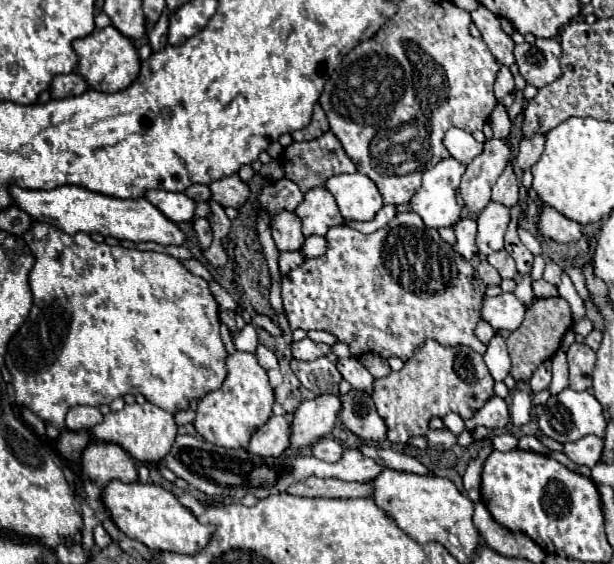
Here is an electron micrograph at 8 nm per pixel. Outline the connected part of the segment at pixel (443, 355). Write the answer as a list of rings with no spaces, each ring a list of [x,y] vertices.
[[[425,341],[401,371],[391,371],[387,377],[373,381],[373,399],[389,427],[387,439],[393,443],[407,443],[415,435],[425,435],[433,417],[443,419],[447,413],[457,413],[469,419],[491,397],[493,377],[483,357],[469,347],[445,347],[437,341]]]

